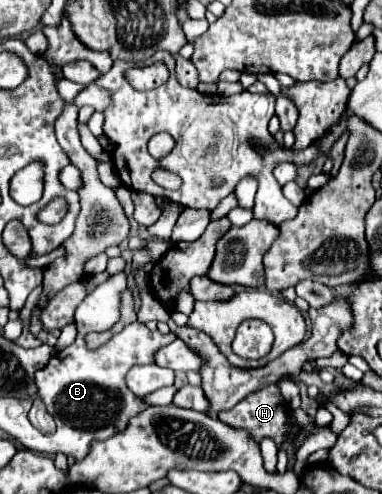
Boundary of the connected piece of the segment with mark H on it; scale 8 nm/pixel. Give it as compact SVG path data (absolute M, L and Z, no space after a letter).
M271 384L259 392L253 392L235 408L219 412L219 420L233 428L249 430L257 442L261 442L263 436L271 436L281 446L283 432L287 428L287 412L287 404L283 402L277 384Z

